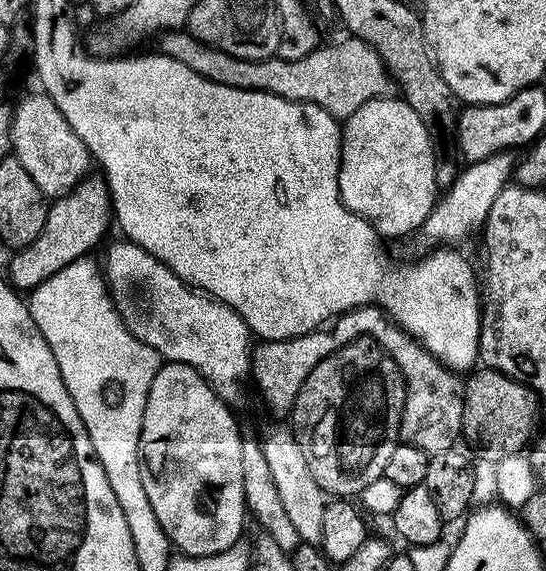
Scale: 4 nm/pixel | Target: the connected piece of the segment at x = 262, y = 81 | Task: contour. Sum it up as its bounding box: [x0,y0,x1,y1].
[159,32,389,120]

